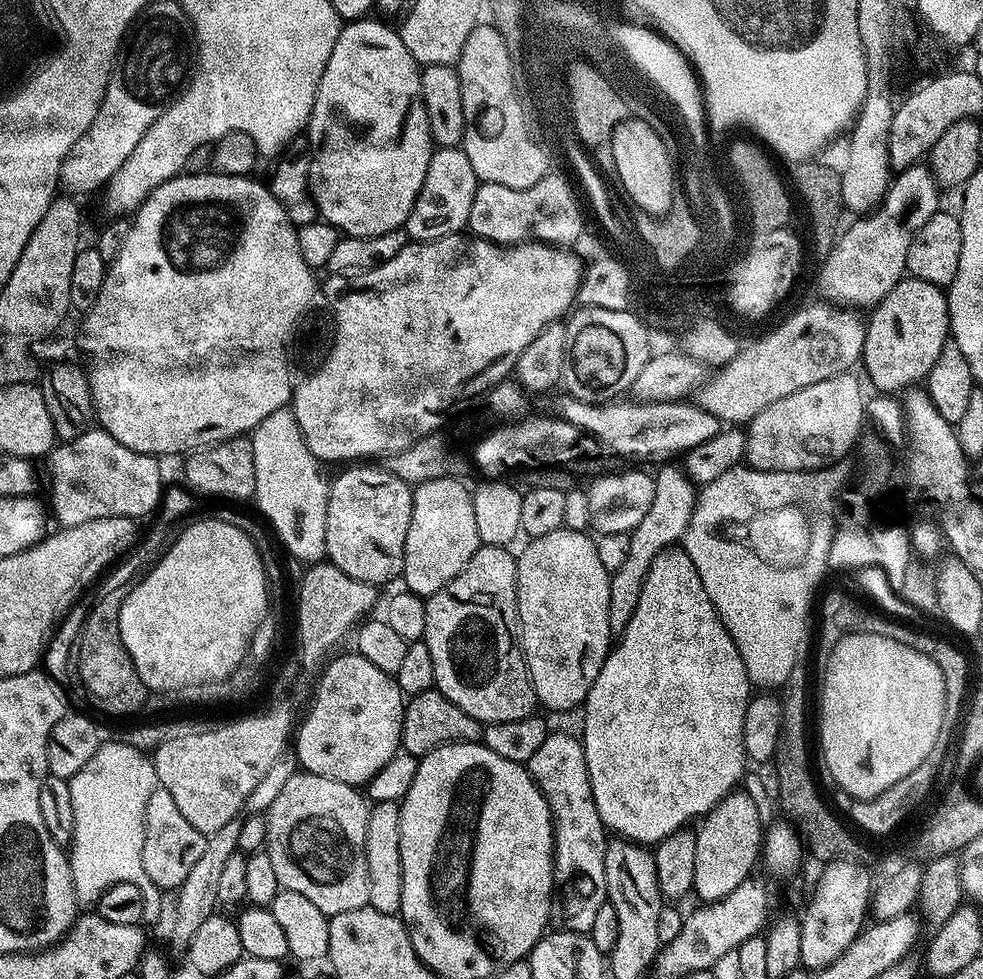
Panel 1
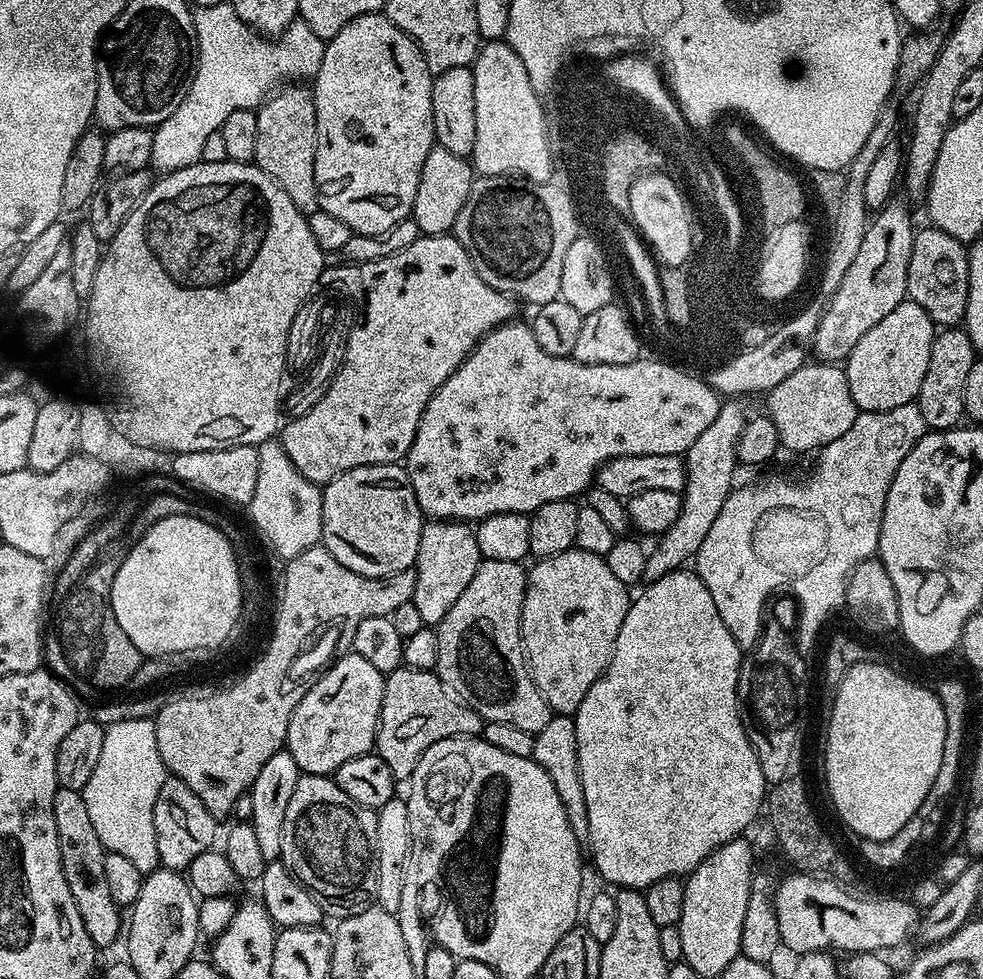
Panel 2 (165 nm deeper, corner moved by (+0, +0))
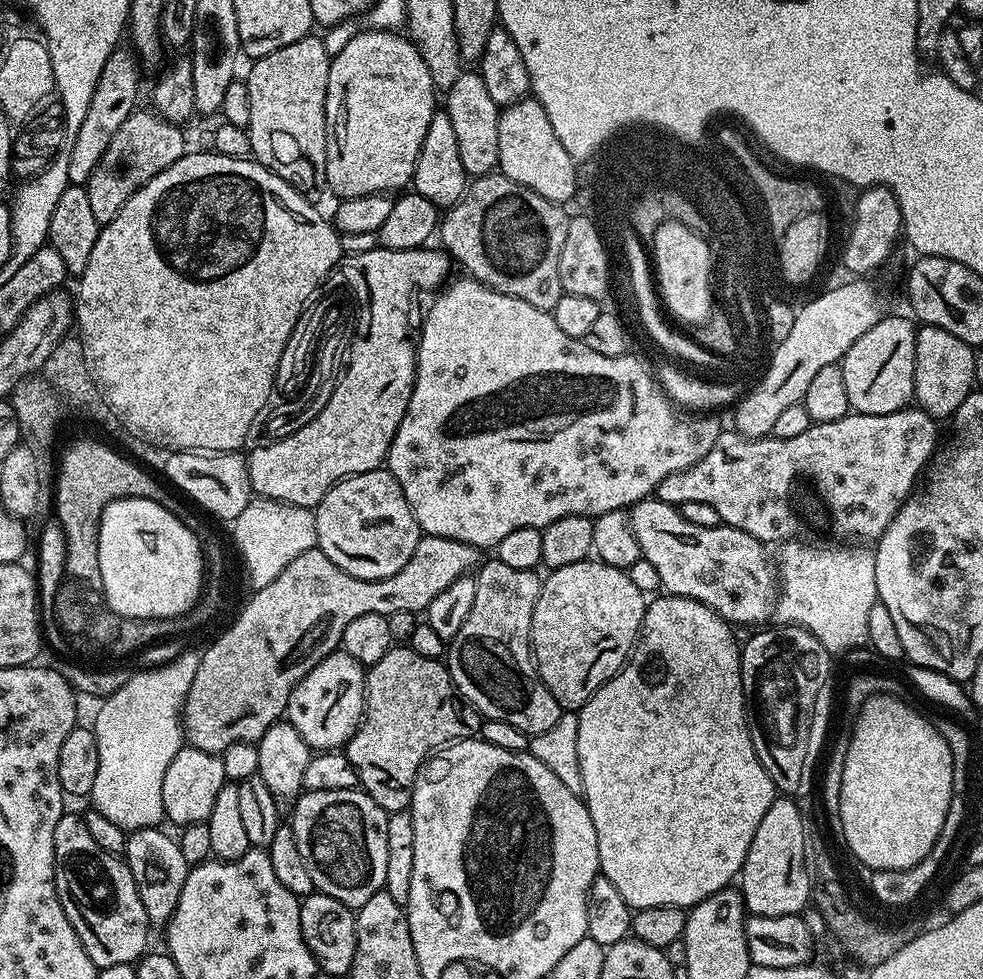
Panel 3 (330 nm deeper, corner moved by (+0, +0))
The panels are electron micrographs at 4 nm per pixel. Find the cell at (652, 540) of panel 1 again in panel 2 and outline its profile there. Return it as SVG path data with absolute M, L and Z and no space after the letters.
M740 402L721 403L718 418L706 426L706 431L690 446L684 456L684 471L688 477L684 483L684 491L680 502L680 513L674 518L674 526L659 533L656 549L653 547L648 553L646 574L644 580L651 582L662 578L666 574L683 569L684 564L695 557L696 551L702 546L706 534L710 534L710 526L714 526L714 518L722 511L722 502L732 493L738 469L736 447L738 438L744 430L746 415Z

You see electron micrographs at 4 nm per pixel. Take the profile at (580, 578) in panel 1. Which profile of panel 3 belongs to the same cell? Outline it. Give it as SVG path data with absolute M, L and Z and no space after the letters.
M589 558L582 562L574 562L571 566L553 568L543 577L538 602L534 602L534 614L532 615L532 654L536 661L536 672L540 676L540 681L554 694L554 698L559 702L561 709L579 710L594 693L602 687L612 676L617 676L620 669L628 662L628 657L632 655L632 649L636 647L636 641L640 635L640 628L644 624L644 609L646 607L646 593L638 590L634 582L630 582L627 571L614 566L606 566L601 560Z

